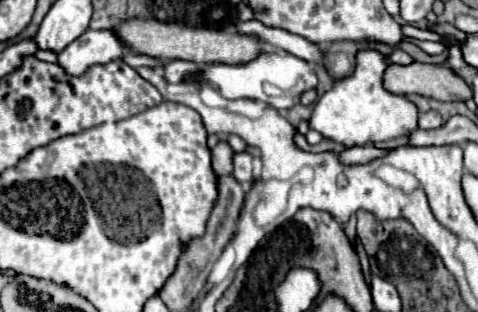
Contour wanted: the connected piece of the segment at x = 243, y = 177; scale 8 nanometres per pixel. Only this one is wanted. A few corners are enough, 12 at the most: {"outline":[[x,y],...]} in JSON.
{"outline":[[249,152],[235,154],[233,176],[241,184],[253,178],[253,160]]}

